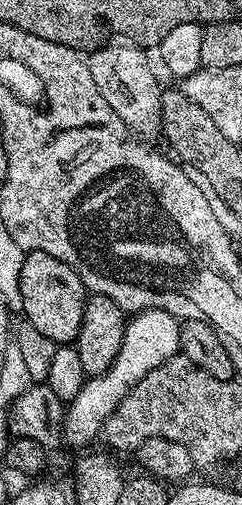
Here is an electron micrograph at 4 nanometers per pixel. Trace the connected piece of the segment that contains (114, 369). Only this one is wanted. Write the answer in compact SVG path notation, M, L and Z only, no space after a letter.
M139 311L127 322L124 341L116 361L103 375L87 378L82 392L69 400L68 410L64 415L64 433L76 443L86 443L89 439L99 438L103 424L118 403L145 374L156 369L164 361L179 354L178 332L179 320L167 311Z

